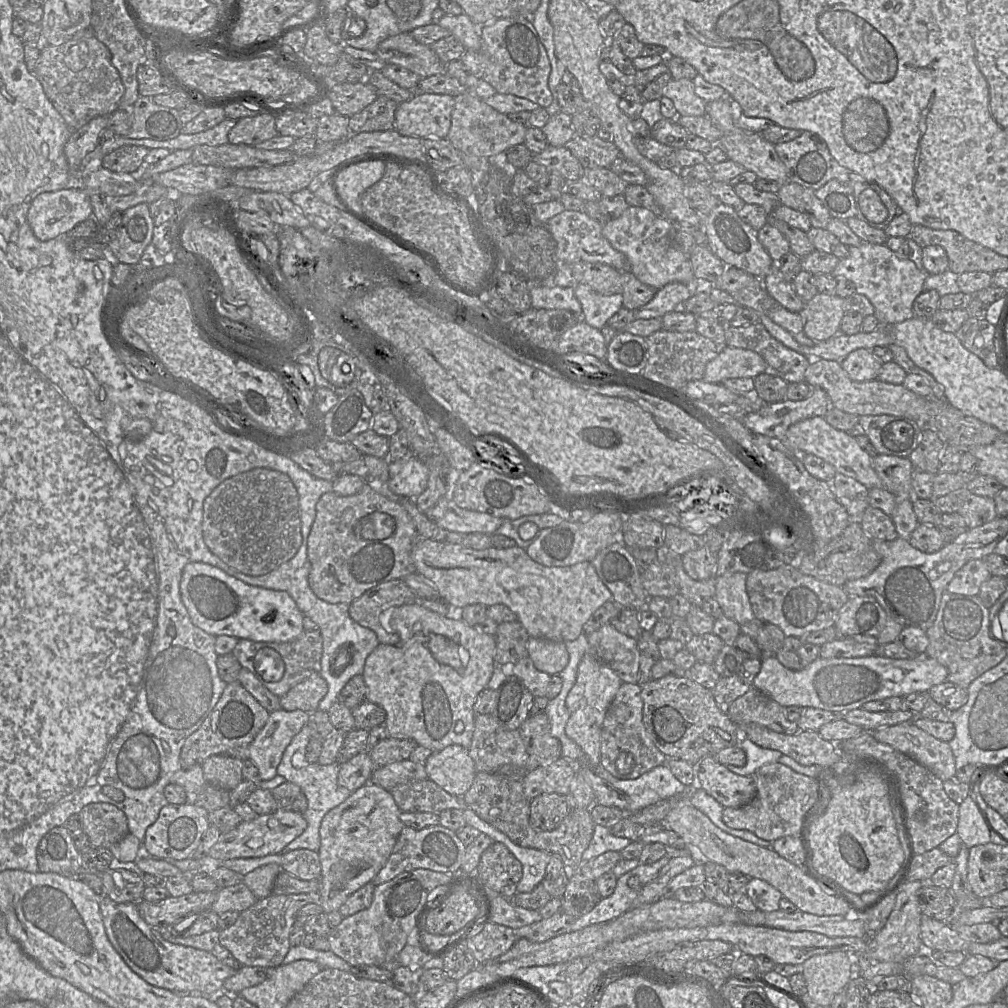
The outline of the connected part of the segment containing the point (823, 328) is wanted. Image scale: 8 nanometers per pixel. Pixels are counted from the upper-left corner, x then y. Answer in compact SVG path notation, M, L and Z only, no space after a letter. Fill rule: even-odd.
M818 293L801 312L804 332L815 342L827 340L840 332L845 314L844 298Z

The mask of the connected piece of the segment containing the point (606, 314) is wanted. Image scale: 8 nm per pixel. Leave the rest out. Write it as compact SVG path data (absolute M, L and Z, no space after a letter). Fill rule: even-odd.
M583 284L575 287L575 296L582 307L583 321L599 330L623 308L622 294L603 295Z

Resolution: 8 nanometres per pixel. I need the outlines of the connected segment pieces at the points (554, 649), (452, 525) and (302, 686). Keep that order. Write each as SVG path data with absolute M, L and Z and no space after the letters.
M530 637L527 650L534 666L551 676L562 672L569 662L564 642Z
M444 496L425 513L442 528L460 533L493 535L504 522L504 519L489 513L461 508Z
M314 673L279 697L280 706L286 711L301 710L312 713L318 710L318 705L327 692L327 682L320 673Z

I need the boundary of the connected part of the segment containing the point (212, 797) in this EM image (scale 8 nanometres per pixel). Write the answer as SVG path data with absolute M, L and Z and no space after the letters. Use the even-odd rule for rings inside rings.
M202 764L178 770L171 777L171 784L185 790L186 804L202 807L209 813L229 805L229 791L208 783L204 778Z

